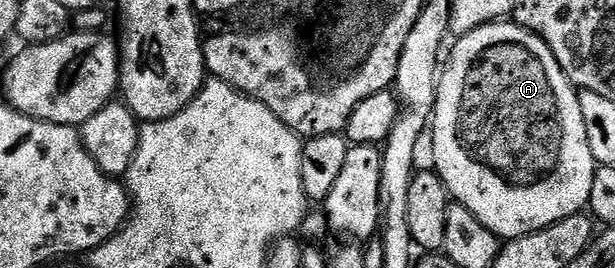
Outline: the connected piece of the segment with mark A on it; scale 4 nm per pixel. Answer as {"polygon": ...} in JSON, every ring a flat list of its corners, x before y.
{"polygon":[[504,19,465,33,457,41,460,42,453,47,448,66,445,69,443,66,442,80,436,87,434,110,436,169,442,171,444,182,450,187,451,200,456,203,466,203,468,208,475,212,478,223,489,226,492,232,503,238,505,242,514,240,518,235,537,233,547,225,558,223,564,217,573,217,574,214,587,210,588,187,594,183,598,166,594,155,588,153,586,123,580,121,580,98,574,95,572,82,565,78,562,67,556,64,548,44,541,41,537,33,531,33,528,29,523,29,522,26]]}

